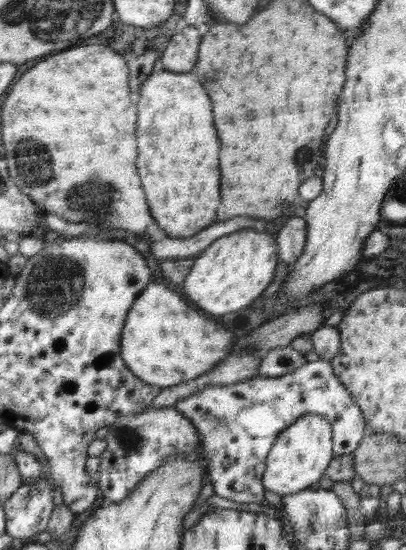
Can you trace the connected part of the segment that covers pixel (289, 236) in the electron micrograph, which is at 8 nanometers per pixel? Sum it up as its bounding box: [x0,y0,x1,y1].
[278,216,309,266]

